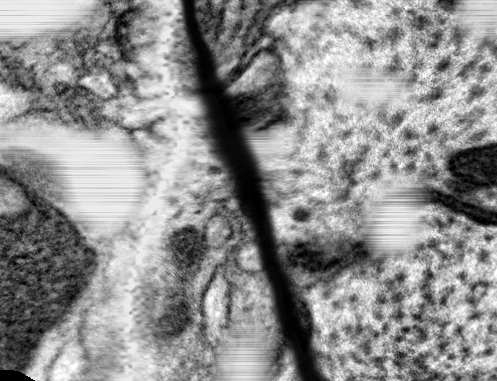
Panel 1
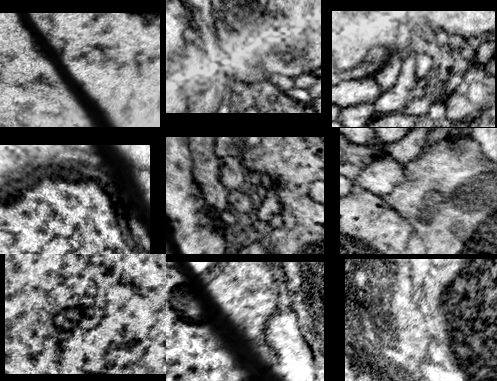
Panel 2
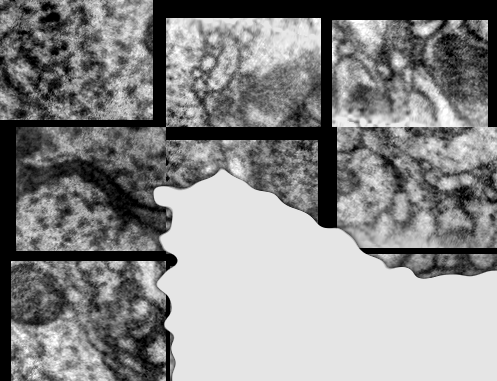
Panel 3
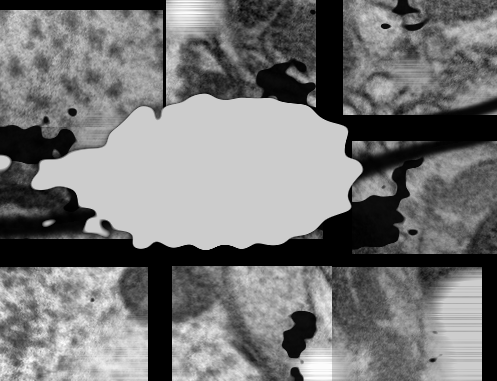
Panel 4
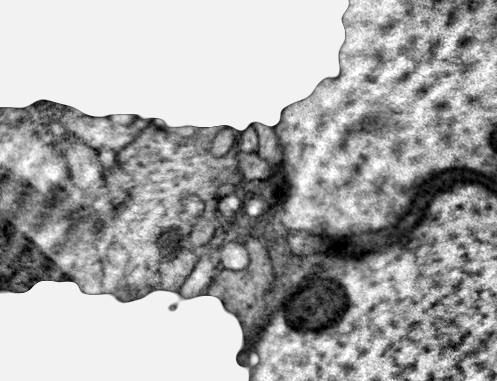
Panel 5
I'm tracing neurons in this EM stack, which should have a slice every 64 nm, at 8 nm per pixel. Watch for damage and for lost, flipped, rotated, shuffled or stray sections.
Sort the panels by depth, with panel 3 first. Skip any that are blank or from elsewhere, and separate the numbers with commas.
3, 5, 1, 4, 2

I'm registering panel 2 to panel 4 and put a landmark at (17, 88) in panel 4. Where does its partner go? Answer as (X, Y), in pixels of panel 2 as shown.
(8, 67)

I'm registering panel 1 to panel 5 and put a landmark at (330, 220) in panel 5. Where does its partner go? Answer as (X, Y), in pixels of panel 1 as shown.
(309, 229)

